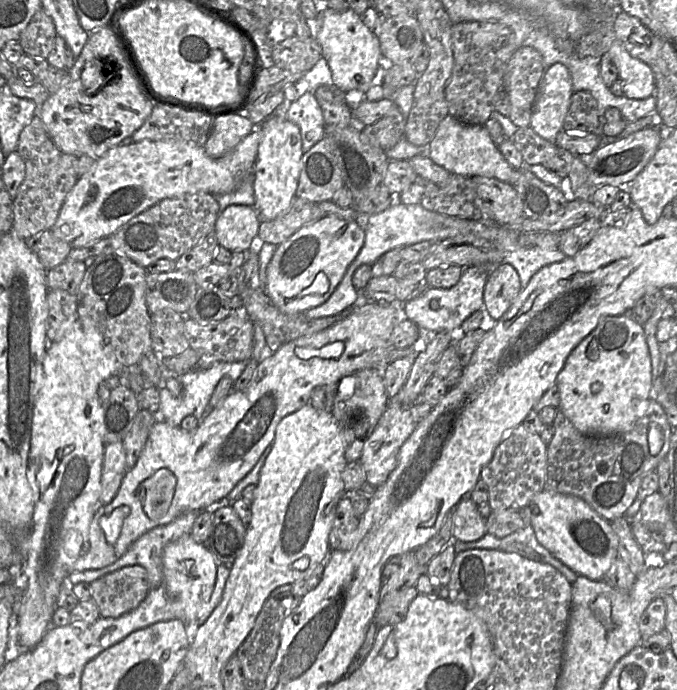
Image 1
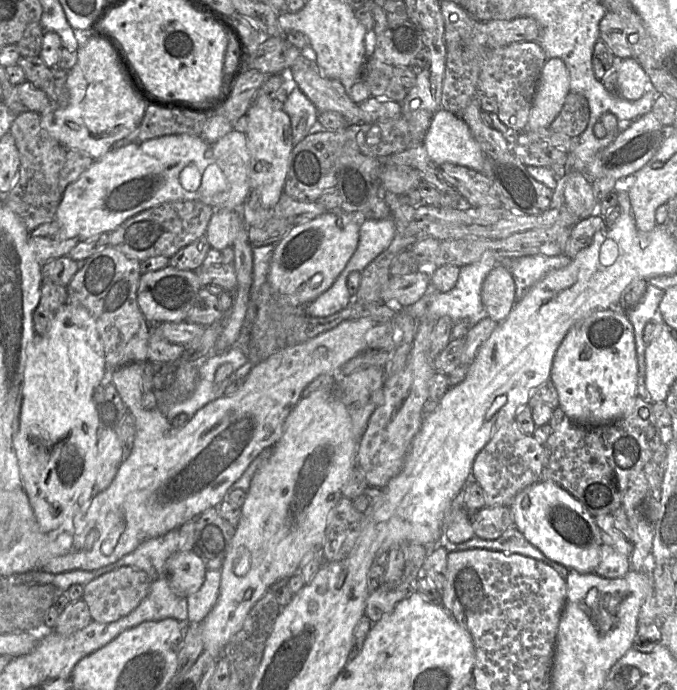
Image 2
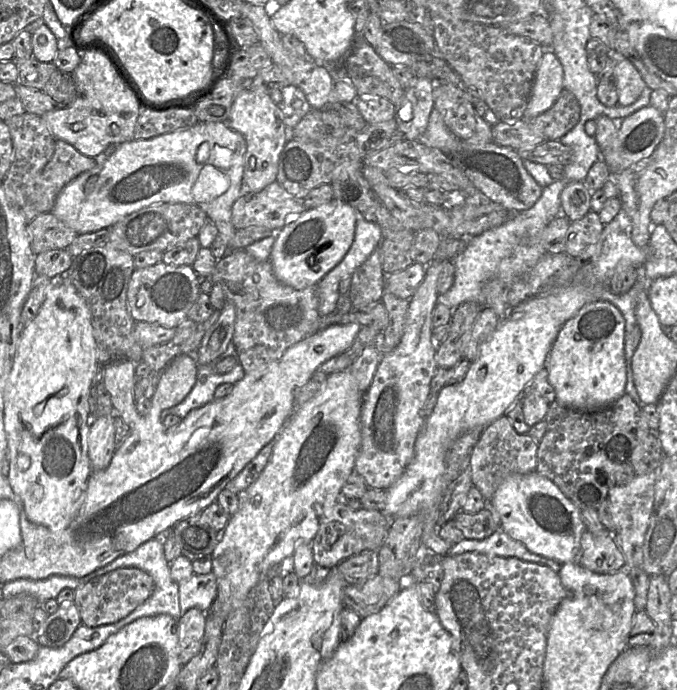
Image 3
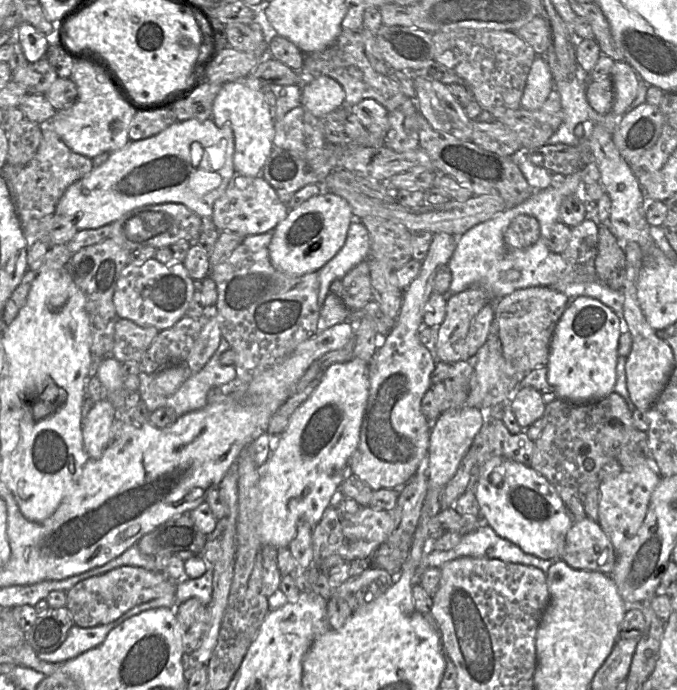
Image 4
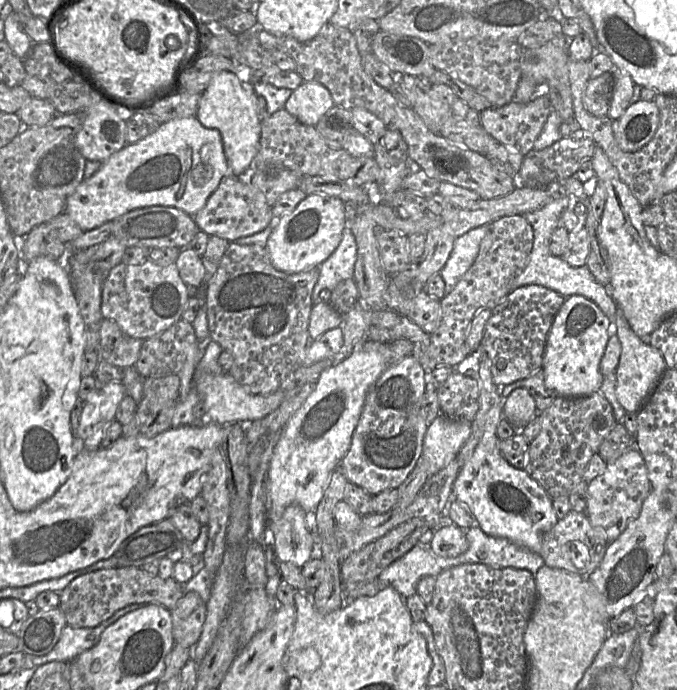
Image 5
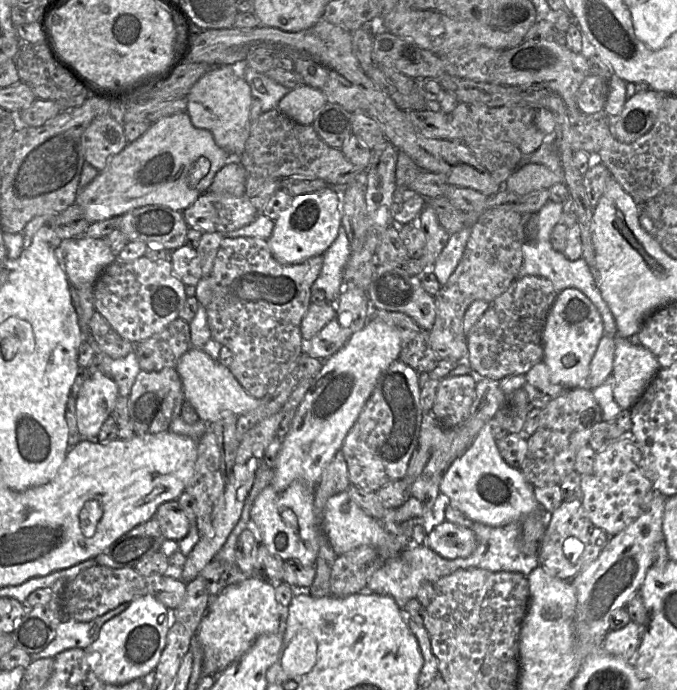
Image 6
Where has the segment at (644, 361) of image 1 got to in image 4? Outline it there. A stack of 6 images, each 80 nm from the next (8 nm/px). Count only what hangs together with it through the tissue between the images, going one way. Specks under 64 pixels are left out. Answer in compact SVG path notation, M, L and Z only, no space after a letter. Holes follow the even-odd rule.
M587 296L570 300L555 326L546 365L547 382L557 397L589 403L613 393L621 334L620 318L605 304Z

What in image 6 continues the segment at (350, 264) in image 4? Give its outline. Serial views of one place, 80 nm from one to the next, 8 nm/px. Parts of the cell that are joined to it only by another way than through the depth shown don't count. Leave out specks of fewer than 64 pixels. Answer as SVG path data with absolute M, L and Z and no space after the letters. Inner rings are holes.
M341 227L337 238L323 255L321 272L311 287L311 293L323 290L327 303L337 302L344 288L343 273L351 251L347 233Z

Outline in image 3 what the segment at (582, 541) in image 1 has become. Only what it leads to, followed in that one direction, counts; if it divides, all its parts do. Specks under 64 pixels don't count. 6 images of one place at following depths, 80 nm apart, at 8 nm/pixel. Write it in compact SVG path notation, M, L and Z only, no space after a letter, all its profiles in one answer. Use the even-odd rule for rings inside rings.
M537 471L509 475L498 486L487 506L499 516L499 528L521 542L530 552L559 563L576 562L579 559L581 537L587 530L581 518L581 509L544 475Z

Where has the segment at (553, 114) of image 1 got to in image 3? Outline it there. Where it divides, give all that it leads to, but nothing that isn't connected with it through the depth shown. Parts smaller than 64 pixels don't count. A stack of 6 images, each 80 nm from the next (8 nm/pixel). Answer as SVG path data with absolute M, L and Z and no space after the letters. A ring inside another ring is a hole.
M545 50L537 68L525 118L531 119L549 110L564 90L564 69L558 57Z

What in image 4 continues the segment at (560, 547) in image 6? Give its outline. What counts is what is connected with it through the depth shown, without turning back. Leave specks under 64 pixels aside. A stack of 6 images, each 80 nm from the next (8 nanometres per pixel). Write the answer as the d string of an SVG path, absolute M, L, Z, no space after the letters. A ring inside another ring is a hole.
M586 517L572 524L559 559L574 569L610 574L616 557L616 550L601 526Z

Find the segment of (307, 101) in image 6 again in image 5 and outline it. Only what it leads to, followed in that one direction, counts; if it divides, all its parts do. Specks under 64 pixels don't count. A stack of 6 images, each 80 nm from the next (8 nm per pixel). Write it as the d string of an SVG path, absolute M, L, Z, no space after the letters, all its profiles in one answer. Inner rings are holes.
M304 81L292 91L284 109L301 123L315 126L334 105L332 96L324 85L318 82Z

